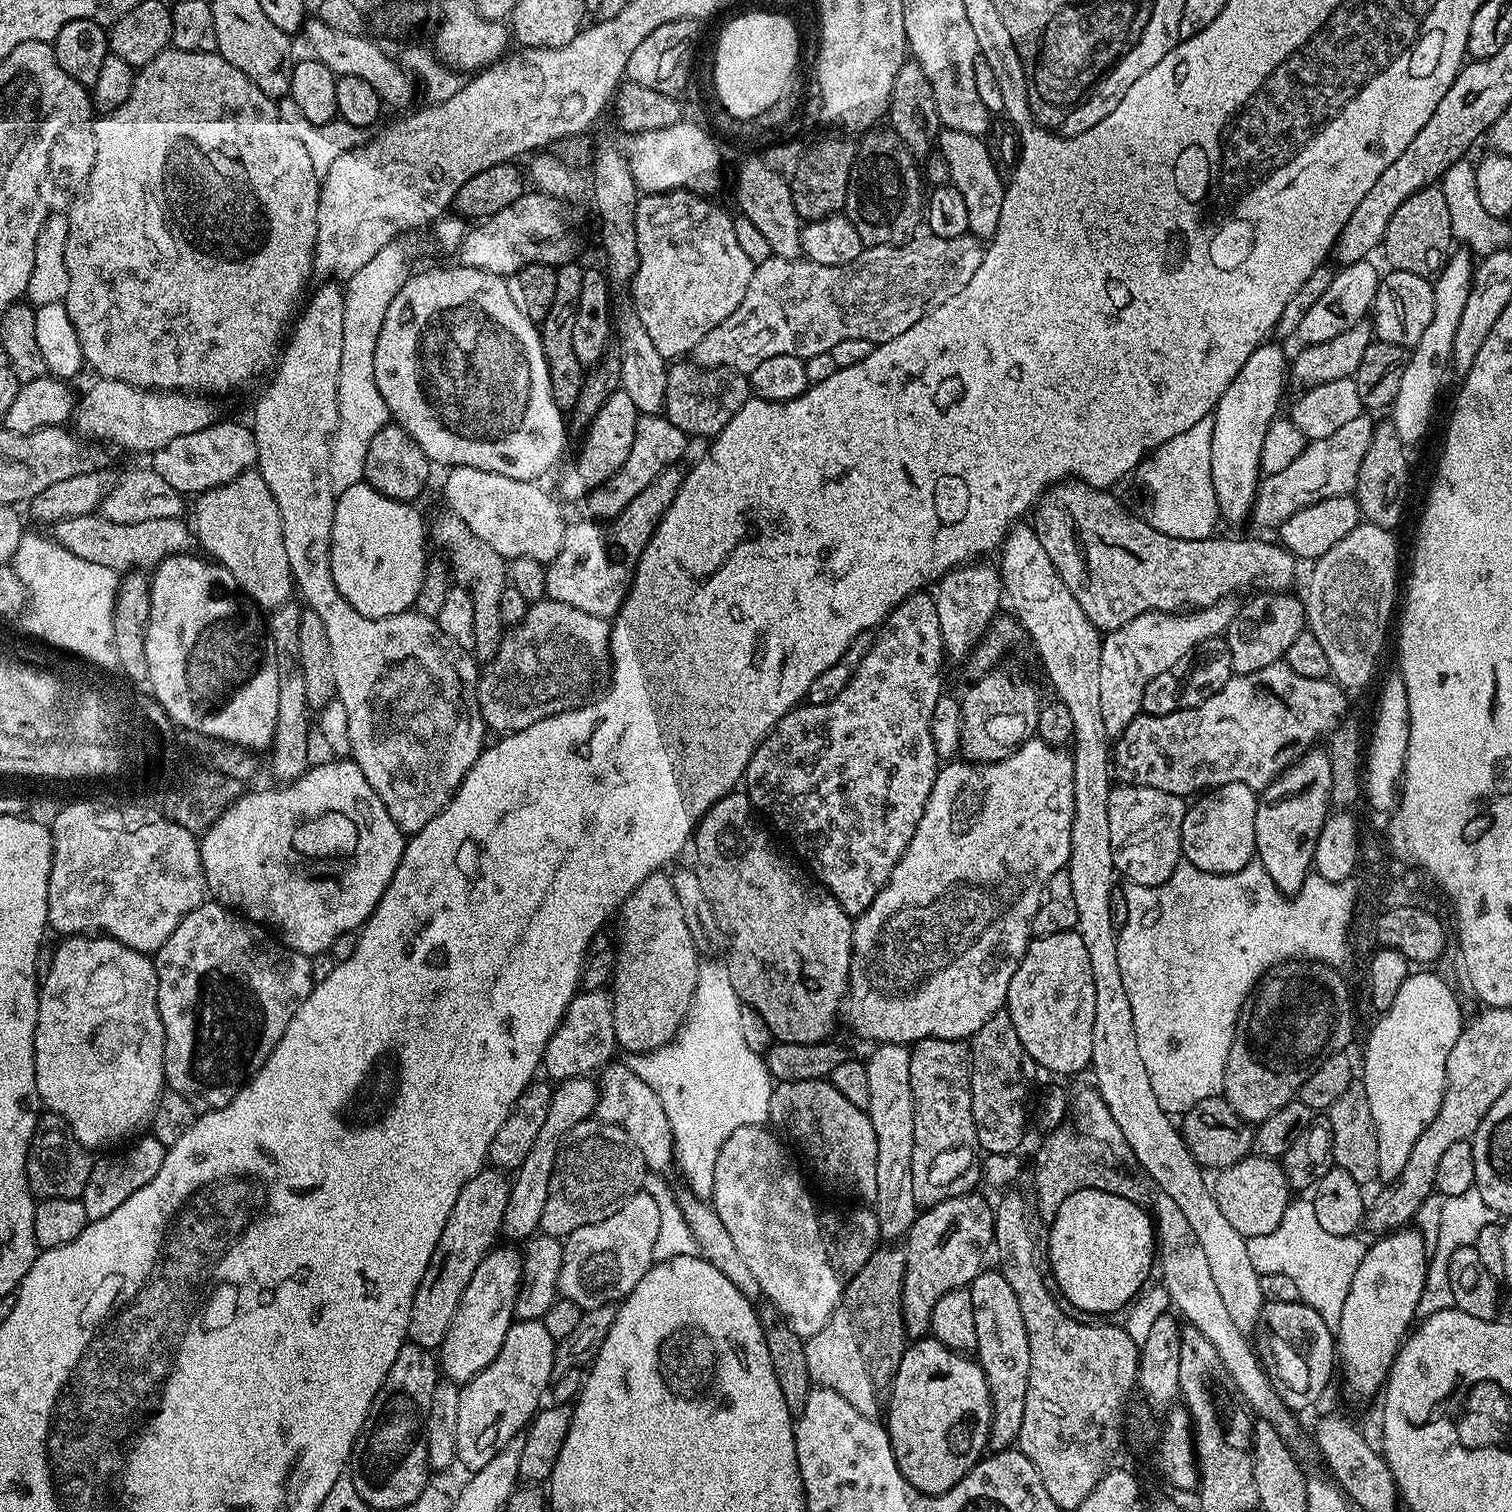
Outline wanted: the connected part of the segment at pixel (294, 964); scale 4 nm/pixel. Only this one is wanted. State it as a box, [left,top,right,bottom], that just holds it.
[154,902,314,1114]

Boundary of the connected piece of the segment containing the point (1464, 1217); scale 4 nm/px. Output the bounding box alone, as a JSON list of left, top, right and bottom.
[1416,1186,1496,1319]

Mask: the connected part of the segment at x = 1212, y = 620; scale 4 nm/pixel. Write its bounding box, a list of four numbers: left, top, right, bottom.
[1100,599,1237,737]

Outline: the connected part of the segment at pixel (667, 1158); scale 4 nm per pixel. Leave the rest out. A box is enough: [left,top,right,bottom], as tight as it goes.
[595,1062,674,1174]

